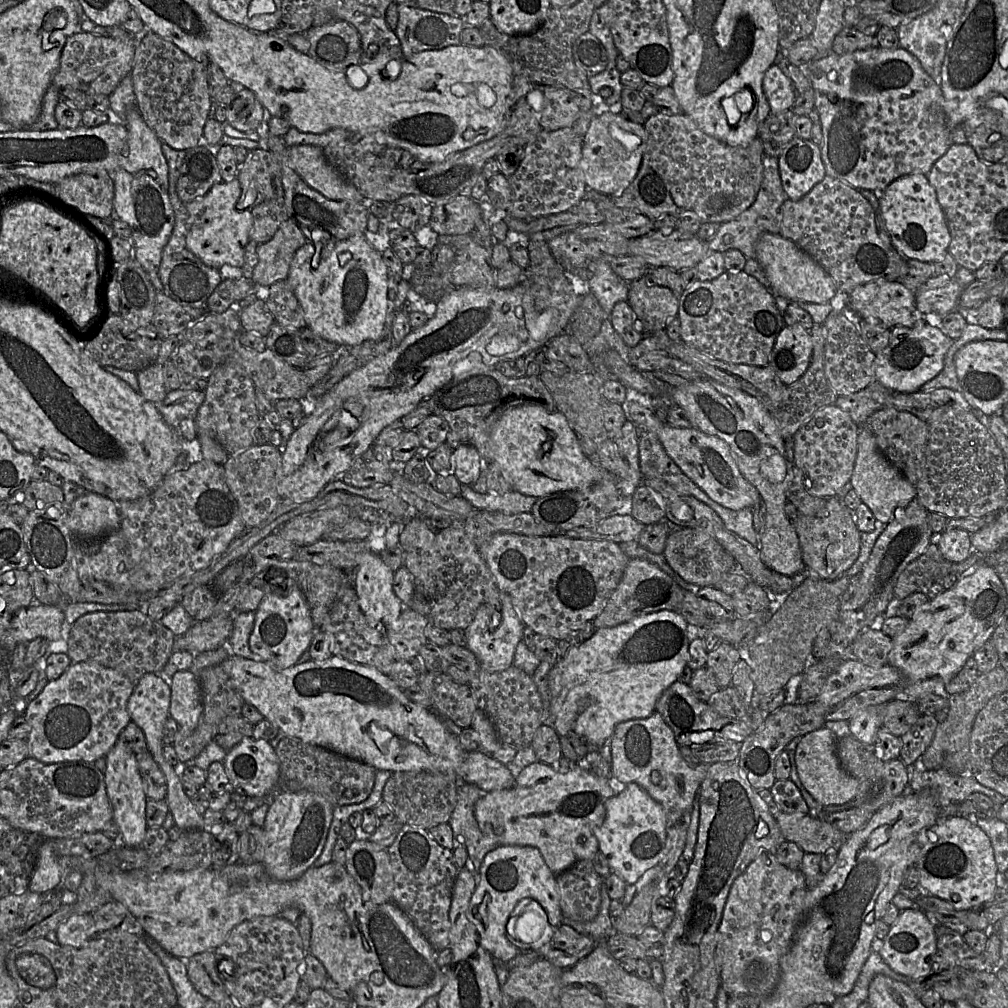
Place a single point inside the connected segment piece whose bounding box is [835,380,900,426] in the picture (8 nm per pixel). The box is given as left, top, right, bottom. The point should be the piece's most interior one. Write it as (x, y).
(860, 405)

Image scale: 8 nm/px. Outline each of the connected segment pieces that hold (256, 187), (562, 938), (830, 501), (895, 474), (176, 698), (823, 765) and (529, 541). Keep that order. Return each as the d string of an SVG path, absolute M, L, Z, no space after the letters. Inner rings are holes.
M267 149L250 150L244 163L238 165L236 178L241 186L241 196L236 204L236 209L239 211L252 210L253 207L264 201L284 197L281 166Z
M562 923L552 932L552 937L545 941L545 945L536 947L535 951L553 965L567 969L589 955L594 947L592 938Z
M838 496L827 498L824 507L815 516L798 514L794 527L799 538L802 559L806 565L805 576L835 580L846 574L859 555L861 532L855 524L853 512Z
M867 427L859 428L857 454L850 483L862 503L869 507L876 521L884 524L893 519L896 508L907 505L917 495L915 486L880 452L874 434Z
M190 670L178 671L171 681L170 717L181 729L193 731L203 711L198 676Z
M823 726L802 736L795 750L797 772L803 786L824 806L851 802L857 794L859 785L859 780L841 767L835 752L836 741L834 733Z
M500 532L490 537L479 537L478 549L500 593L509 596L524 625L536 634L551 637L556 641L577 633L585 624L592 623L618 586L630 560L618 543L561 535L525 536Z

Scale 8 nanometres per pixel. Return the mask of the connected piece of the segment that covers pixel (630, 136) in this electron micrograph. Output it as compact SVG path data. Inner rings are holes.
M618 111L594 117L584 136L580 167L588 190L607 196L621 195L637 175L647 145L643 125L626 120Z

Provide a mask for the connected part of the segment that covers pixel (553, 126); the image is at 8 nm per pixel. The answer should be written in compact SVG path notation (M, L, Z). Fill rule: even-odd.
M546 87L539 119L542 130L555 131L572 126L579 116L579 110L569 90Z

